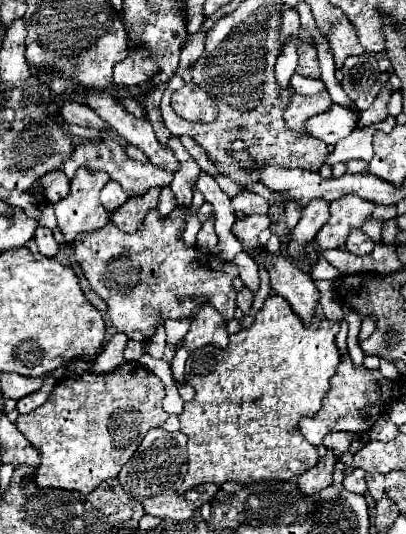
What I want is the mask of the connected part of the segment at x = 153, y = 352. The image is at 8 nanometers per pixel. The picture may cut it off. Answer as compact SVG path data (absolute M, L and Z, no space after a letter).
M159 323L157 325L157 333L153 335L153 339L147 345L147 353L151 357L155 357L155 359L161 359L165 347L167 347L167 343L165 343L165 331L163 331L163 323Z

